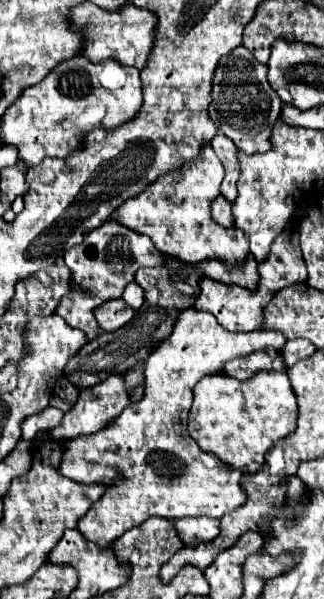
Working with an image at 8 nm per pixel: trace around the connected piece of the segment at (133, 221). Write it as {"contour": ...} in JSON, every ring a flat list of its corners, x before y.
{"contour":[[203,144,203,156,199,156,199,160,191,160,189,164,179,168,179,172,167,172,167,176,159,176,159,180,155,180,155,184,149,184,143,192,139,192,139,196,125,200,109,216,109,220,115,220,117,224,123,224,125,228,131,228,139,234,149,236,163,254,175,256,177,260,181,260,185,264,199,264,203,260,217,258,217,260,227,260,227,264,231,264,231,268,237,268,243,264,243,256,247,256,247,252,249,252,247,238,243,236,243,232,239,228,219,226,211,216,211,202,221,194,219,192,221,180,223,180,223,164,215,156,211,144]]}

